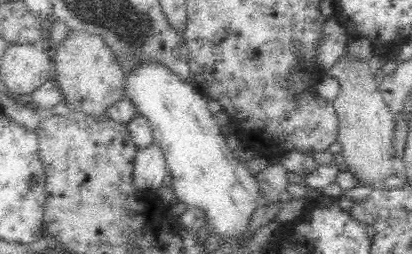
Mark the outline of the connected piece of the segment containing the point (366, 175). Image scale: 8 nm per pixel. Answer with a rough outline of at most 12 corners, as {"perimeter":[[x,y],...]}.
{"perimeter":[[346,53],[337,142],[347,171],[375,187],[396,175],[394,115],[374,80],[383,60]]}

